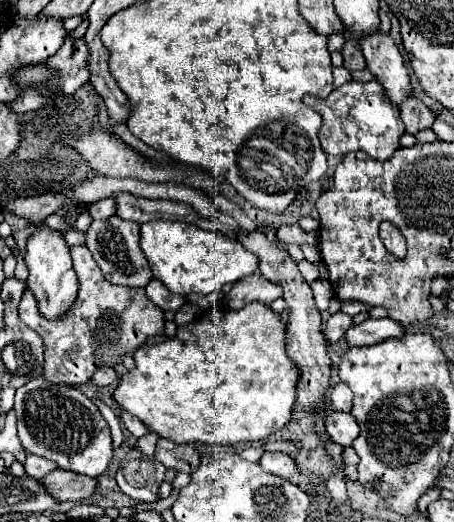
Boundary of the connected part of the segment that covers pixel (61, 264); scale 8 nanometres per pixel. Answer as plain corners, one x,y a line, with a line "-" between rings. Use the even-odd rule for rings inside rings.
44,221
34,223
34,227
36,231
28,239
26,255
24,255
24,263
28,267
28,289
36,295
40,313
48,319
58,319
74,303
78,291
78,279
72,269
72,257
64,241
64,233
48,227

